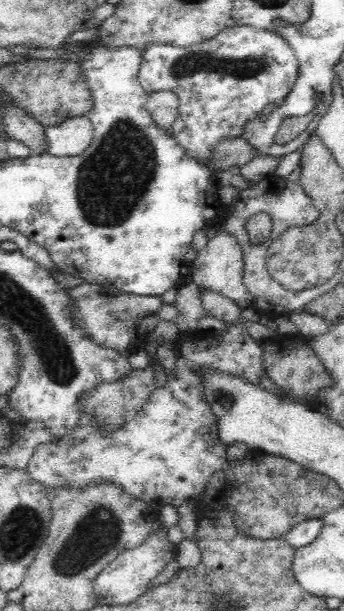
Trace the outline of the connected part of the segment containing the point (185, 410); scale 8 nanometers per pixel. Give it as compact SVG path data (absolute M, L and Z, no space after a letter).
M228 325L224 333L212 335L196 335L190 343L178 343L176 361L176 377L168 377L168 385L164 389L154 389L144 403L142 410L120 430L104 434L103 427L94 423L78 428L72 435L58 438L51 444L37 445L27 473L32 479L52 488L80 488L94 484L116 484L128 495L145 501L150 507L160 509L164 505L182 505L186 499L192 499L205 491L212 477L227 463L227 448L219 439L217 418L204 399L204 390L196 377L195 370L200 367L219 369L220 372L239 375L243 379L258 383L258 377L264 374L262 368L262 348L255 339L250 339L246 328Z

